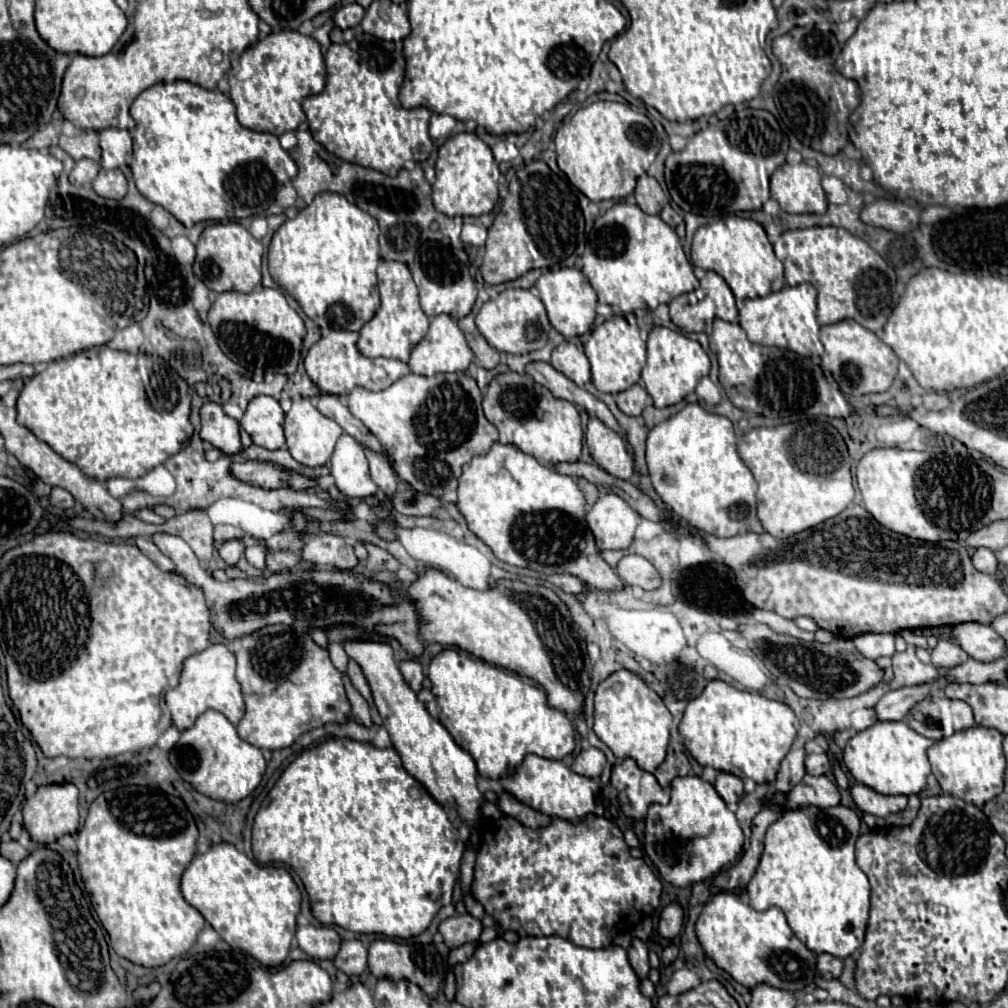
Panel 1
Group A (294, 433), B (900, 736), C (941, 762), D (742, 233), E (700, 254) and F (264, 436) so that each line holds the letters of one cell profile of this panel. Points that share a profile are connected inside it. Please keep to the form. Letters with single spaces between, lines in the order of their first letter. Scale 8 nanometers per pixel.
A
B
C
D E
F

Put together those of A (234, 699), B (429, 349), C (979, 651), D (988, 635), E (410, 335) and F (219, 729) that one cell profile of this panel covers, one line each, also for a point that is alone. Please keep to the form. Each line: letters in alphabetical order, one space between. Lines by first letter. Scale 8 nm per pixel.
A
B
C D
E
F

